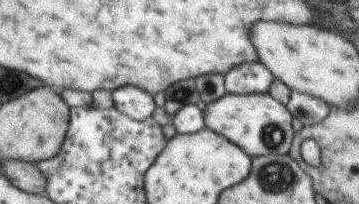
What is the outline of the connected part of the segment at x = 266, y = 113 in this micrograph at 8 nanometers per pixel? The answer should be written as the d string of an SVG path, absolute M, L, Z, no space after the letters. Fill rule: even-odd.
M268 93L244 96L225 94L208 103L201 111L205 128L226 137L252 158L269 153L281 155L289 153L295 135L292 128L292 115L286 105L279 103Z

